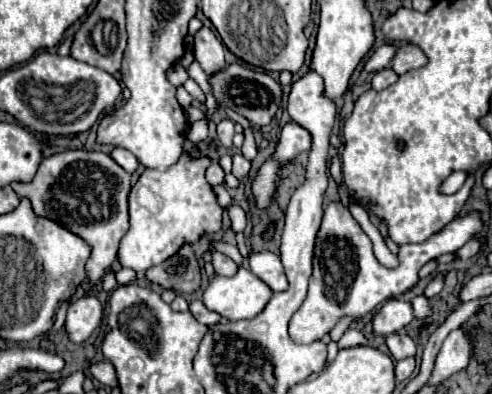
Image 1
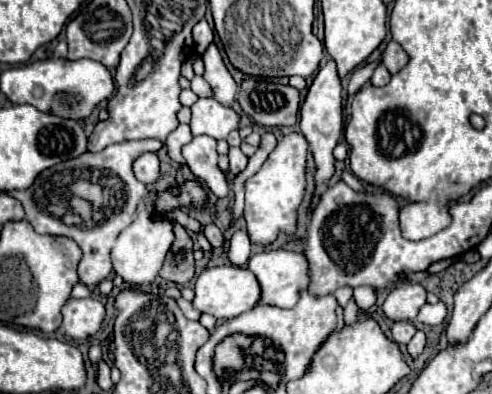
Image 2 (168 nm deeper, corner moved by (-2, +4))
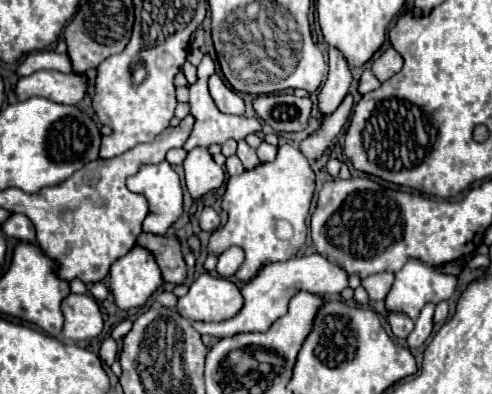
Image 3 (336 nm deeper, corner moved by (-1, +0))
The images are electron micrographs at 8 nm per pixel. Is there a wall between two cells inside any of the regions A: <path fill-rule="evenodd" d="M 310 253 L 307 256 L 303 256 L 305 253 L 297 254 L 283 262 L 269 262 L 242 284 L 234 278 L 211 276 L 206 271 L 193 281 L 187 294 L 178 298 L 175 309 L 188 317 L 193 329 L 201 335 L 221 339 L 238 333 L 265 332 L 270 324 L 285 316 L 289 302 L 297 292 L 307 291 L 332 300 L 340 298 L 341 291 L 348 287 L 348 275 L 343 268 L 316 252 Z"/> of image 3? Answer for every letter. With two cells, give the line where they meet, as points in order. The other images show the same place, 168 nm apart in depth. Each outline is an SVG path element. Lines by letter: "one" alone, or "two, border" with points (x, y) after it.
A: two, border (240, 284), (240, 294), (244, 302), (235, 315), (218, 322), (190, 320)

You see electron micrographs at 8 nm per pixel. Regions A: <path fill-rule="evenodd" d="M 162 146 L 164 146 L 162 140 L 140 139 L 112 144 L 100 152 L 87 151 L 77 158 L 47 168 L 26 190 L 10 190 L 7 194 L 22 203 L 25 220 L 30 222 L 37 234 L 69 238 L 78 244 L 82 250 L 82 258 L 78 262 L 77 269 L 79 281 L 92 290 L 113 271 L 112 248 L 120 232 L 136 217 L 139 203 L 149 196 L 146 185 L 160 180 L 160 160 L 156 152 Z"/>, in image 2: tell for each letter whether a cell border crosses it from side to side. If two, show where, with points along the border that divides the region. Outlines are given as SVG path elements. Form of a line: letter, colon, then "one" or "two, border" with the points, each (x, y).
A: two, border (155, 153), (145, 152), (132, 164), (133, 175), (146, 184)

